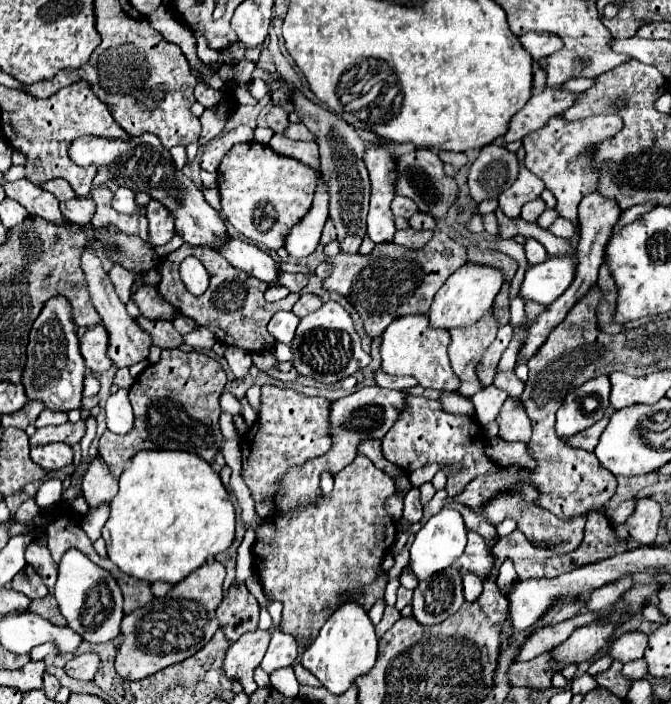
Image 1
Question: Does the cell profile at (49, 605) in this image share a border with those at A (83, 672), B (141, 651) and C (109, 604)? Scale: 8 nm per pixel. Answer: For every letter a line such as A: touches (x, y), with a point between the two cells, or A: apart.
A: apart
B: apart
C: touches (58, 608)

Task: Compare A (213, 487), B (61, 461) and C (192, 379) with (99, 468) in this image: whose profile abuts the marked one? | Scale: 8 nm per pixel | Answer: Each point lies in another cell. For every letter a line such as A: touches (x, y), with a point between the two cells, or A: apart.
A: touches (117, 490)
B: apart
C: touches (107, 466)

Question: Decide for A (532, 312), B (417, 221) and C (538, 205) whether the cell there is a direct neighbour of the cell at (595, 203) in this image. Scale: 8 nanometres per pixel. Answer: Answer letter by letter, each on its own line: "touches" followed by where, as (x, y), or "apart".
A: touches (530, 327)
B: apart
C: apart

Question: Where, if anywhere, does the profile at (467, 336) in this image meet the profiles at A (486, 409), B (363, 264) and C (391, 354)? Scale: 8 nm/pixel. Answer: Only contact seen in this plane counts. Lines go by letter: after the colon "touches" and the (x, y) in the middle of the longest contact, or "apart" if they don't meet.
A: touches (478, 392)
B: apart
C: touches (450, 361)

